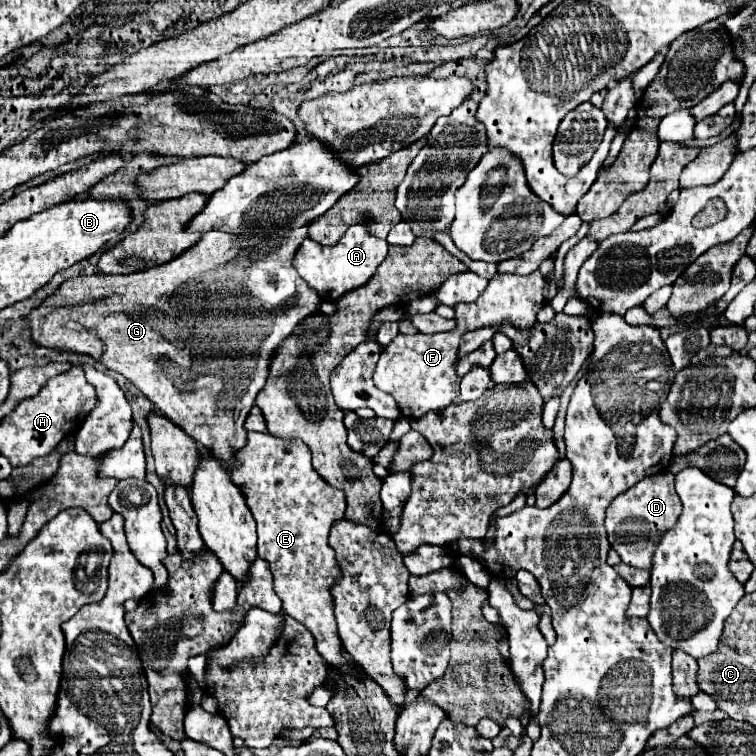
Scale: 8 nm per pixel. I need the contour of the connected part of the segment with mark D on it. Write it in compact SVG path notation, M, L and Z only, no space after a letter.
M671 471L649 475L629 489L629 493L621 493L621 497L611 501L605 513L605 527L609 543L623 563L645 571L653 567L653 549L657 549L657 541L661 541L665 531L677 525L677 517L681 515L681 499L673 489L673 477L675 475Z

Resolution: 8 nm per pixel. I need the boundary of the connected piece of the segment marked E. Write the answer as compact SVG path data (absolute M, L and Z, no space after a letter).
M247 433L247 445L235 451L231 459L231 481L243 491L247 505L257 521L257 553L271 567L275 579L275 593L283 601L283 613L301 621L315 639L317 651L327 663L339 671L347 671L349 665L341 655L341 639L337 635L333 617L333 599L329 595L331 585L341 577L335 561L335 553L327 543L333 521L345 517L345 493L323 481L311 467L311 451L301 441L283 441L269 433Z

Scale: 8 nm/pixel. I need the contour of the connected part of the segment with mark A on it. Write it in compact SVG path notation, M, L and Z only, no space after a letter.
M351 225L345 231L345 235L339 239L339 243L331 247L319 245L317 241L307 237L295 253L293 267L297 269L301 279L319 293L321 299L337 301L347 291L365 285L373 277L373 273L377 271L377 265L381 265L381 261L387 255L387 247L389 243L385 239L377 239L363 225Z

